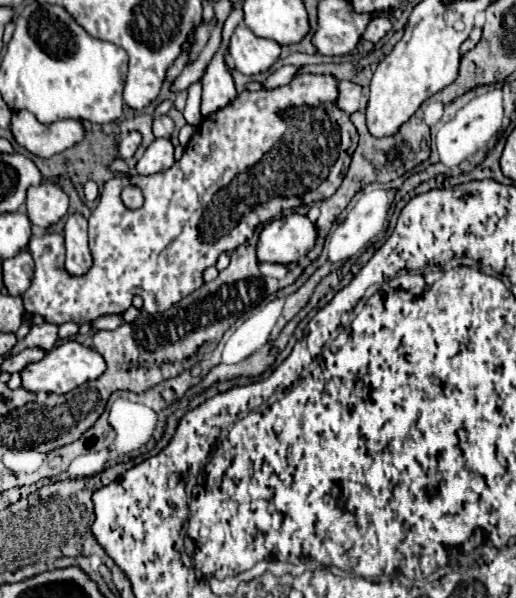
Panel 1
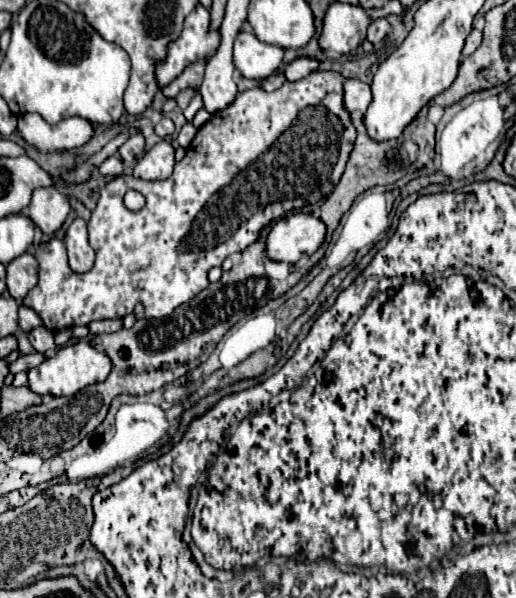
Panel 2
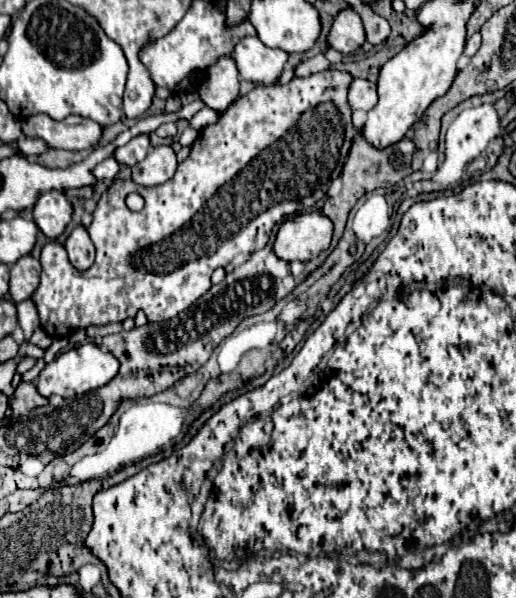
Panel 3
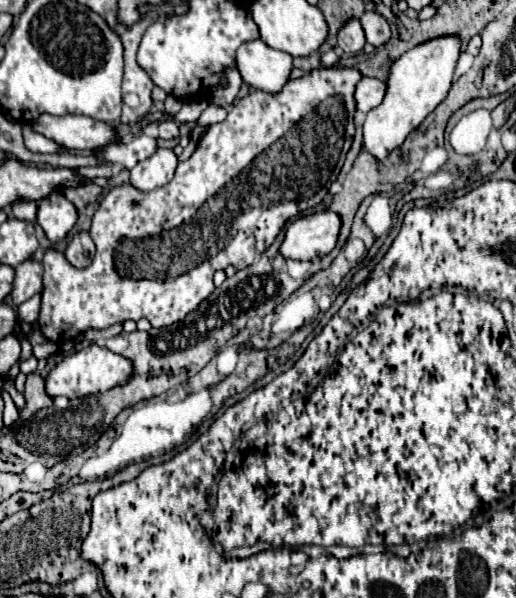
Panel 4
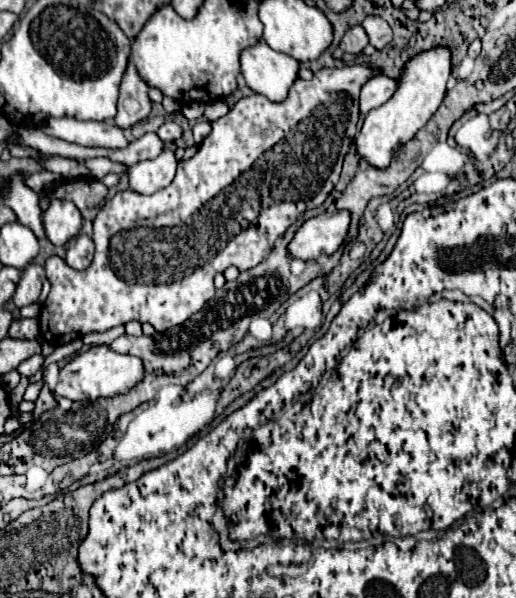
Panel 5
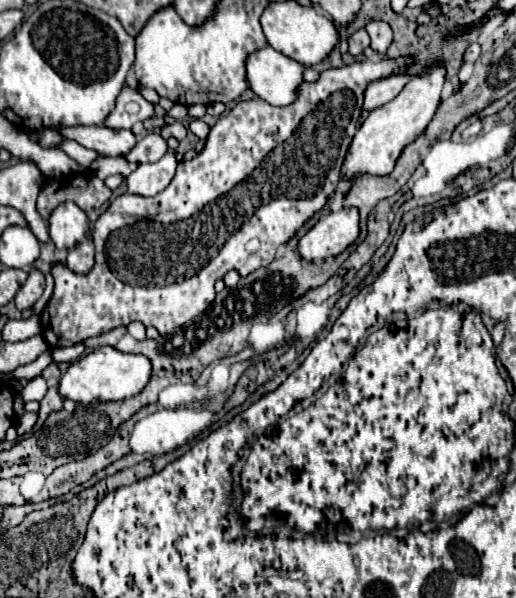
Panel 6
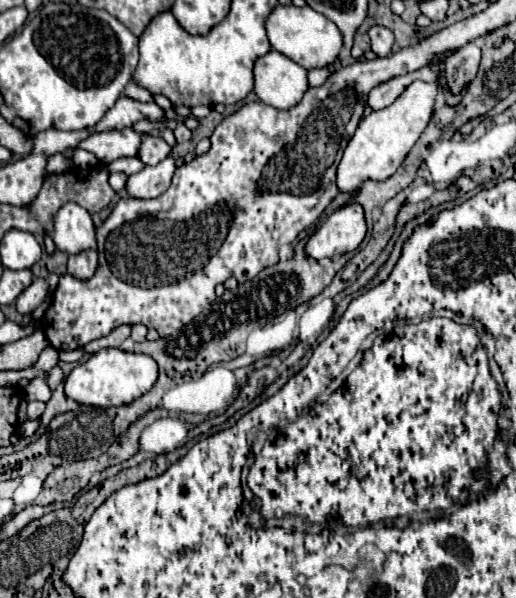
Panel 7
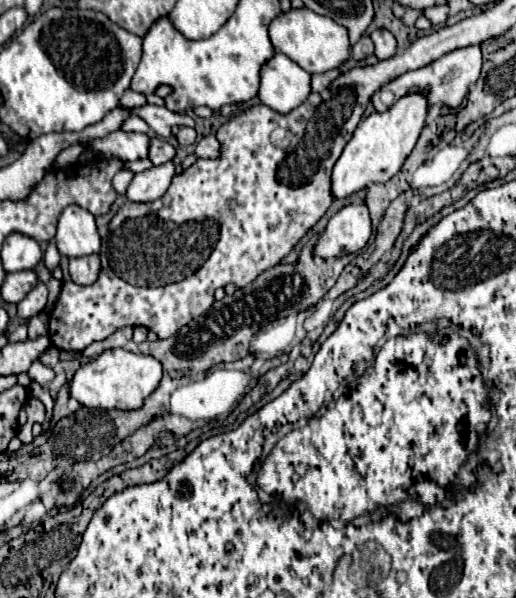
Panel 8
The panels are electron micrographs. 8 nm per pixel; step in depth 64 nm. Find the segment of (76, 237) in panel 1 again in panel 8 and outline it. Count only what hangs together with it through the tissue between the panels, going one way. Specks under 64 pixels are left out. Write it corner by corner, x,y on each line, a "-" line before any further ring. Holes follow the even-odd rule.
88,254
80,258
70,258
70,276
76,284
92,284
100,272
100,258
98,254

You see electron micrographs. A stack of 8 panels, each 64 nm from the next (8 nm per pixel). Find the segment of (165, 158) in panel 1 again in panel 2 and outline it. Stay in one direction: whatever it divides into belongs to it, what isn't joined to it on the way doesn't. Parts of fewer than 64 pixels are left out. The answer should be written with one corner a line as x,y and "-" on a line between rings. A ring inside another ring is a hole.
168,140
158,142
150,148
134,166
134,176
142,180
160,180
168,178
174,168
174,148

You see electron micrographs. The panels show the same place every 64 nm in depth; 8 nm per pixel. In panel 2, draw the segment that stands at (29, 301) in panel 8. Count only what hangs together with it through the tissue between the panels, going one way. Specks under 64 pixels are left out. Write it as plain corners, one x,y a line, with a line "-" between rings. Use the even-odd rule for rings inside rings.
22,254
6,264
6,286
12,298
22,300
38,282
38,262
32,254

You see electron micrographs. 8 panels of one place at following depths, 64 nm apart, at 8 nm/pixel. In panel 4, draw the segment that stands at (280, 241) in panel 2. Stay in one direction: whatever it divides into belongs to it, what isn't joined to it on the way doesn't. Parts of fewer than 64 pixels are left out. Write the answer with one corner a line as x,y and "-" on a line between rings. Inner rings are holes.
314,212
292,220
284,232
280,254
290,260
312,260
328,254
338,240
340,218
334,212

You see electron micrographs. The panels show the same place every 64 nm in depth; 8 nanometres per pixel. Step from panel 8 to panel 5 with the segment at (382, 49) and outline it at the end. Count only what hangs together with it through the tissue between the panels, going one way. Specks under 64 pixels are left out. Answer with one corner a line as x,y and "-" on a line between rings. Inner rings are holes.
368,16
368,20
364,20
362,26
370,38
370,44
378,50
382,50
392,40
392,29
380,16

